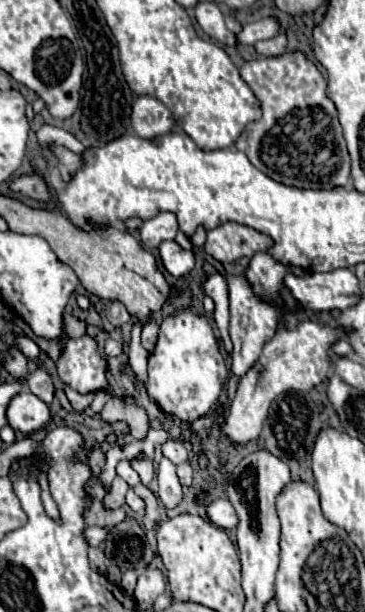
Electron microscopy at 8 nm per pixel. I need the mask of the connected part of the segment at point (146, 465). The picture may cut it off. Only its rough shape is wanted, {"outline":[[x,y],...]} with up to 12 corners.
{"outline":[[151,460],[135,462],[133,468],[139,472],[143,484],[153,480],[155,468]]}

